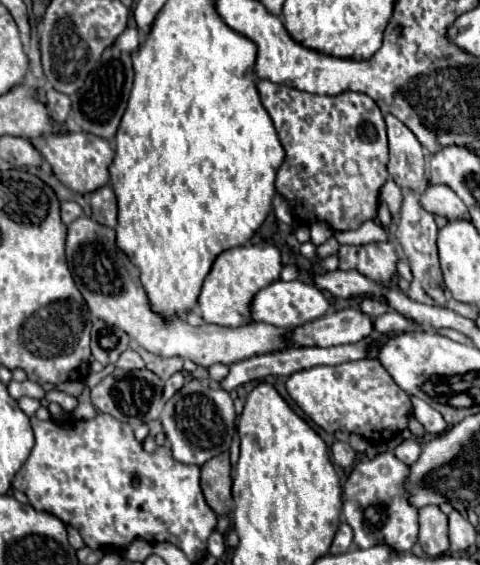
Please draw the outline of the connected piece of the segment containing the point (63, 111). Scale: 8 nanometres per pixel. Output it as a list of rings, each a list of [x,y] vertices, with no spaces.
[[[49,89],[47,91],[47,109],[49,109],[53,121],[65,123],[69,117],[69,111],[71,111],[71,101],[67,95],[63,95],[55,89]]]

